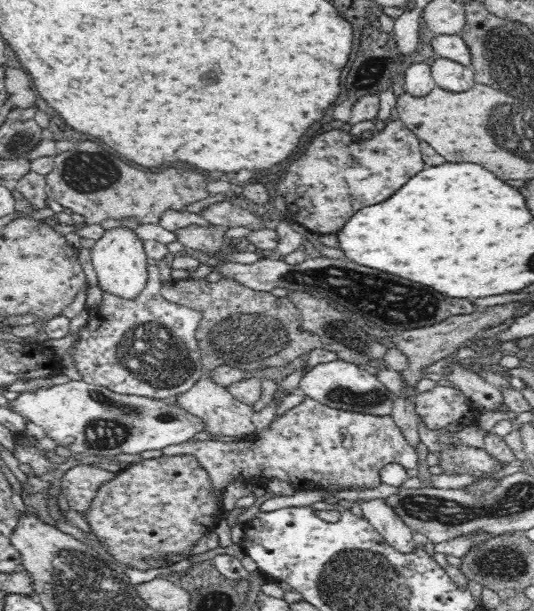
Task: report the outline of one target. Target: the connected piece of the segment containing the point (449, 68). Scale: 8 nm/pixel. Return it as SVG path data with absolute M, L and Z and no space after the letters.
M439 58L431 64L430 68L436 86L442 90L466 92L476 84L471 65L463 65L447 58Z

